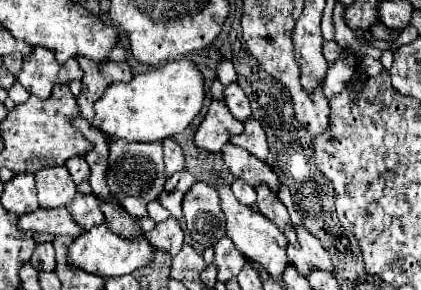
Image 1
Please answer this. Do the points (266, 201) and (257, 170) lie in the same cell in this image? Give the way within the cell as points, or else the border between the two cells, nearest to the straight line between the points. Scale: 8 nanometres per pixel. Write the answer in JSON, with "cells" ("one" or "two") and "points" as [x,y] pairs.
{"cells":"two","points":[[255,188],[259,187],[260,185],[265,185],[269,187],[269,190],[272,191],[273,194],[276,194]]}

